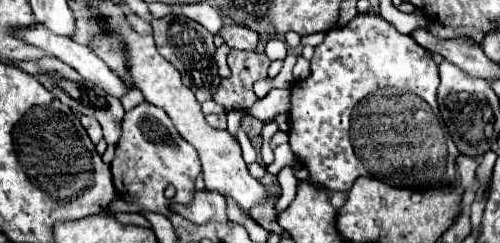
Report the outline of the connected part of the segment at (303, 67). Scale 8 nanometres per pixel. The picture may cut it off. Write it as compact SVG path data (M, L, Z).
M300 56L296 66L294 66L294 80L304 80L308 76L310 76L310 62Z

